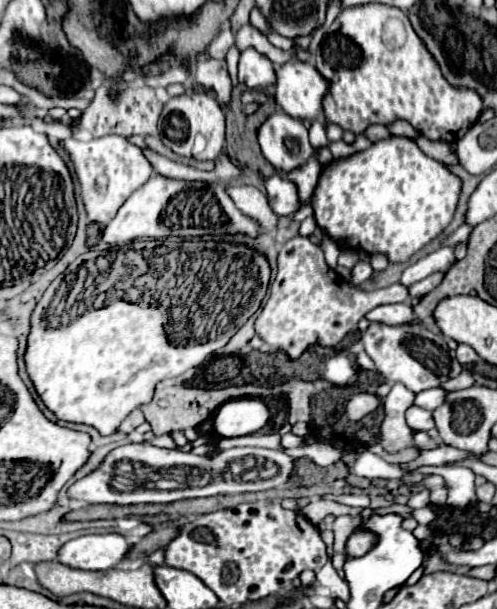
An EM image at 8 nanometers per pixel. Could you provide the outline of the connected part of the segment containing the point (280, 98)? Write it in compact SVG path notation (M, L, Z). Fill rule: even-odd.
M286 62L276 68L274 84L276 104L298 120L314 120L322 114L322 96L328 92L328 82L306 62Z

